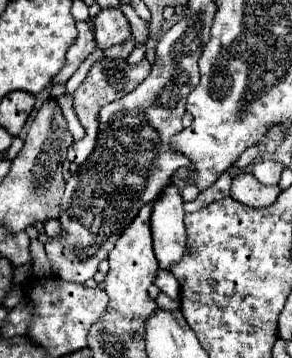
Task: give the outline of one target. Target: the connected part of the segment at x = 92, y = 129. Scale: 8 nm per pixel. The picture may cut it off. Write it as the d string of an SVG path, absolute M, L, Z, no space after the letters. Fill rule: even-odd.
M106 58L102 62L96 62L92 64L86 80L78 86L78 90L74 92L74 112L80 120L80 124L86 128L86 138L82 142L74 142L70 148L68 148L68 160L70 162L76 162L76 164L82 164L94 150L96 146L96 138L98 138L98 128L100 128L100 122L98 122L98 110L118 98L122 98L124 94L132 92L146 76L150 74L150 62L144 58L142 62L138 62L138 66L130 66L126 60L112 60L112 58Z

